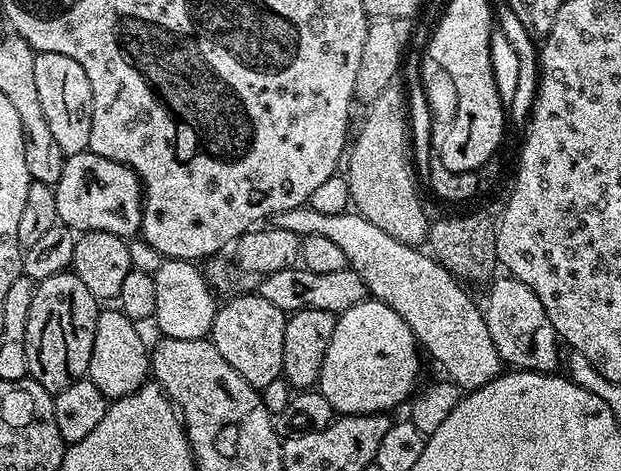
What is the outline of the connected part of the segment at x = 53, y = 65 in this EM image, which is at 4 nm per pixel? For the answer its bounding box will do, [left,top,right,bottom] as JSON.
[34,52,92,156]

